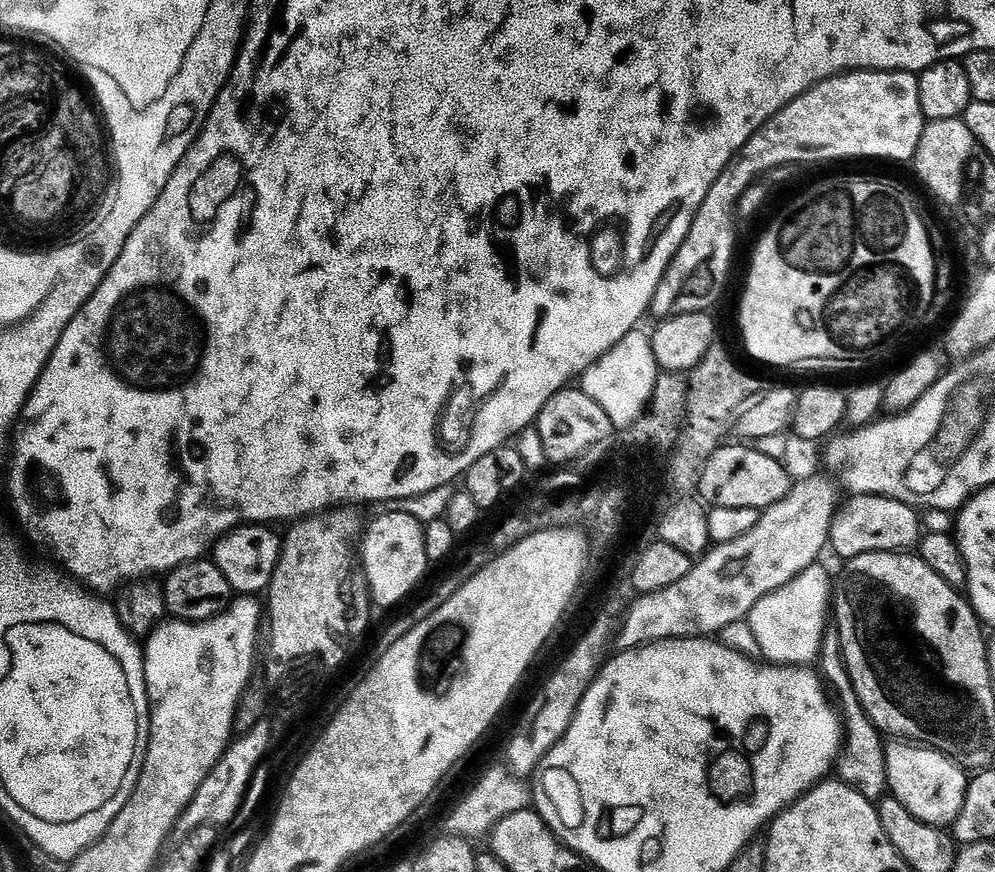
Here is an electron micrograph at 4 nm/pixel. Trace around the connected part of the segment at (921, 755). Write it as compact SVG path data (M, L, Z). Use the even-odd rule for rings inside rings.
M892 742L884 749L884 762L891 795L896 796L914 818L937 826L951 825L962 808L969 782L957 761L937 748L915 742Z

